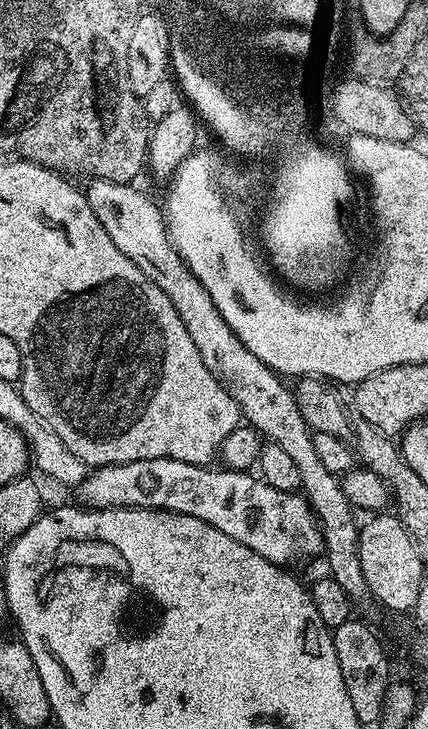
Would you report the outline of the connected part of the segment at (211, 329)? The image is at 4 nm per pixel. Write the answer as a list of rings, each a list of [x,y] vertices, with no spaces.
[[[89,179],[87,184],[88,205],[90,210],[94,210],[94,218],[102,222],[102,230],[110,234],[110,242],[114,242],[114,246],[118,246],[118,250],[122,250],[122,254],[126,254],[126,258],[130,258],[130,262],[134,262],[134,266],[138,266],[138,270],[142,270],[142,274],[146,274],[146,278],[150,278],[150,282],[154,282],[158,290],[162,290],[162,294],[166,294],[170,302],[174,302],[174,310],[178,310],[182,326],[186,326],[195,349],[202,356],[202,362],[206,362],[206,370],[210,370],[210,374],[214,374],[224,385],[230,398],[234,398],[234,402],[240,407],[241,417],[256,428],[267,443],[282,446],[282,451],[292,459],[294,466],[298,466],[300,488],[311,504],[320,531],[324,534],[324,552],[328,556],[329,568],[327,571],[332,579],[338,582],[338,586],[342,586],[342,590],[346,590],[353,602],[369,599],[366,574],[362,574],[361,525],[356,524],[357,513],[342,490],[340,476],[326,470],[322,458],[318,458],[312,441],[313,431],[308,427],[306,418],[302,418],[295,391],[291,387],[287,388],[284,385],[287,383],[271,368],[254,358],[254,354],[250,354],[250,350],[242,346],[230,326],[226,326],[198,278],[194,278],[191,270],[184,265],[184,259],[174,250],[157,201],[155,204],[146,193],[139,192],[132,184],[93,179]]]

